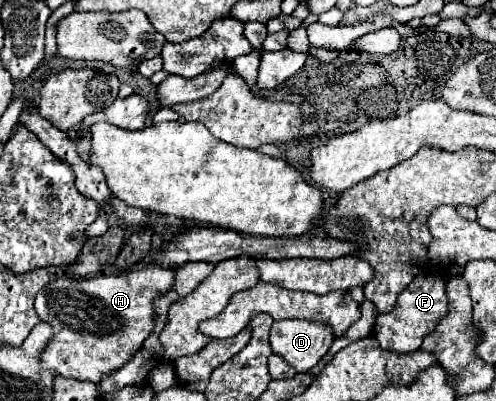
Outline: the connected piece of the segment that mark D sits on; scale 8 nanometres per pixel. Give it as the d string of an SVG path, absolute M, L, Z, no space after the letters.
M277 320L271 328L271 348L297 372L309 372L325 356L335 336L329 326L307 320Z

